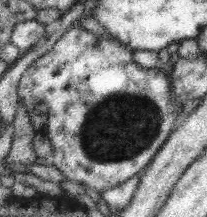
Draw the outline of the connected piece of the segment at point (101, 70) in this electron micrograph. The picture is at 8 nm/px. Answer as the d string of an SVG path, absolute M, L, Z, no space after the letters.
M80 26L68 27L60 38L44 53L44 55L38 57L36 61L32 61L28 67L22 73L18 85L17 96L19 99L26 103L39 104L40 101L47 106L48 117L46 119L44 134L48 138L48 141L53 145L53 165L60 171L60 173L68 180L72 180L77 184L85 185L90 189L100 193L112 189L114 186L118 186L119 183L130 179L133 175L141 172L152 159L152 156L161 148L164 140L170 135L173 130L173 124L176 123L176 118L181 109L178 103L175 103L171 99L171 85L169 77L157 66L154 68L145 68L138 65L132 59L133 51L119 44L112 39L104 39L104 37L98 37L90 31L84 30Z

